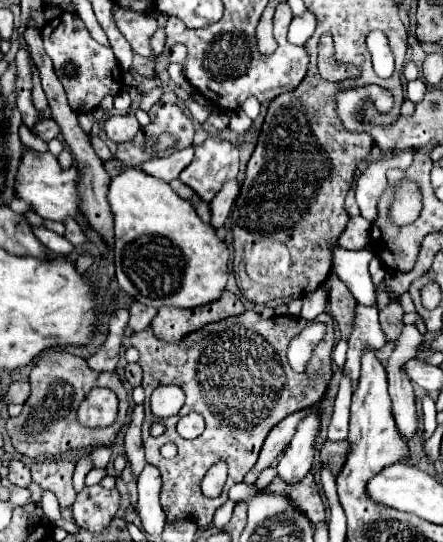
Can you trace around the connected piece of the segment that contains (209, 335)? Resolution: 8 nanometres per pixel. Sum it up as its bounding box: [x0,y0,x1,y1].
[131,310,333,526]

